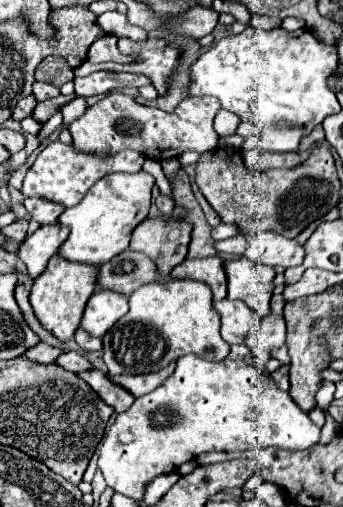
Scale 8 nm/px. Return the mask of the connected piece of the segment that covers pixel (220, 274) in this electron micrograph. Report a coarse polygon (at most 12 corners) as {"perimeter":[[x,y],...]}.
{"perimeter":[[220,257],[186,259],[172,279],[210,285],[214,301],[226,297],[226,271]]}

